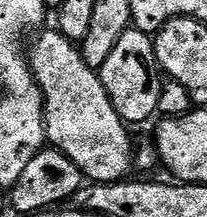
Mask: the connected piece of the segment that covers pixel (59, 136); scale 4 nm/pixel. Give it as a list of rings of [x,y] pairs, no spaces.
[[[57,30],[42,33],[28,48],[27,58],[42,92],[46,142],[58,150],[91,183],[121,182],[136,162],[127,123],[108,100],[101,75],[84,64],[81,51]]]

